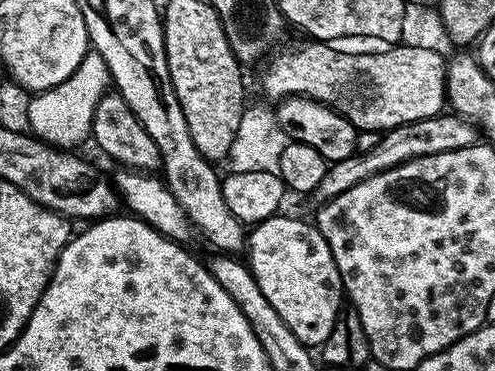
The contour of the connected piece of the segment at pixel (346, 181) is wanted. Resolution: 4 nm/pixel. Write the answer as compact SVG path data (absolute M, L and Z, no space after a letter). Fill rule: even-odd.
M442 113L435 117L411 121L407 125L399 125L395 129L384 132L379 145L376 145L375 149L363 153L354 153L343 161L330 163L327 169L327 177L323 177L323 181L319 181L315 198L318 199L318 204L324 205L329 200L339 197L339 193L347 193L347 189L367 181L367 177L375 177L377 173L383 173L387 169L398 167L419 157L467 149L478 142L478 139L478 128L462 119L460 115L452 113Z

